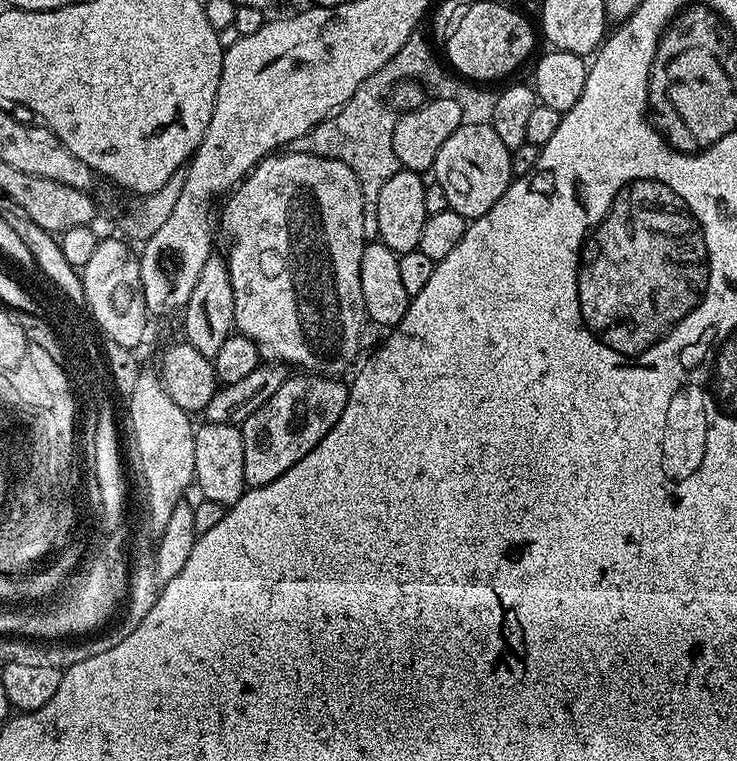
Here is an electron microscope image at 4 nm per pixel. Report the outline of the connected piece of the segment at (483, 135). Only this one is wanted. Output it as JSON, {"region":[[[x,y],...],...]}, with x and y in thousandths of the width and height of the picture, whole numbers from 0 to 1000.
{"region":[[[631,160],[621,171],[616,171],[616,176],[611,176],[611,181],[605,181],[605,187],[600,187],[600,197],[594,197],[594,208],[588,213],[585,225],[592,226],[589,239],[600,244],[600,255],[605,255],[608,272],[639,292],[659,281],[659,276],[665,276],[670,265],[676,265],[676,260],[681,260],[681,255],[687,255],[687,250],[695,243],[695,196],[684,191],[676,176],[670,176],[666,162]]]}

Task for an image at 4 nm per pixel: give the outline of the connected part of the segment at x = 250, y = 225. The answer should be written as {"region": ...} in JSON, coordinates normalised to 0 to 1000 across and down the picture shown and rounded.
{"region":[[[381,198],[379,202],[365,202],[315,248],[312,256],[303,264],[304,275],[296,279],[296,310],[304,314],[303,330],[307,332],[312,365],[318,376],[318,431],[322,438],[339,444],[350,455],[353,472],[358,476],[379,476],[387,481],[403,478],[403,485],[425,494],[465,495],[467,488],[484,477],[483,466],[488,463],[488,445],[494,442],[494,398],[491,397],[491,365],[488,364],[488,346],[495,313],[491,307],[491,244],[469,218],[469,213],[444,210],[419,200]]]}

